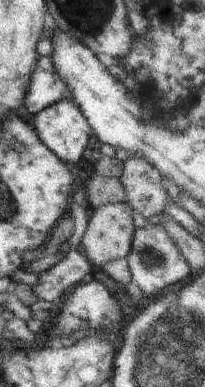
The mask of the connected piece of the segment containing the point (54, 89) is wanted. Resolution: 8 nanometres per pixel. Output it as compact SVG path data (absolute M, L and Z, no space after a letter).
M39 57L37 66L30 76L30 84L28 84L23 107L27 108L30 117L33 117L40 110L44 110L46 106L52 106L54 102L64 98L70 99L74 103L70 89L66 86L66 82L62 82L58 72L54 70L54 64L50 57Z

